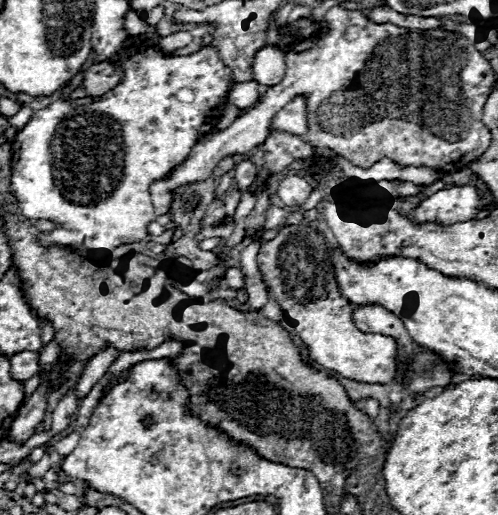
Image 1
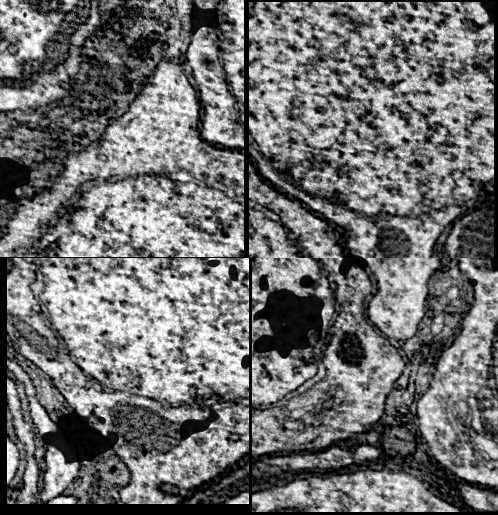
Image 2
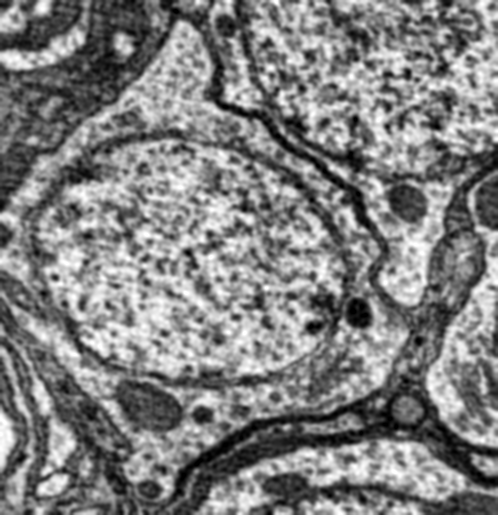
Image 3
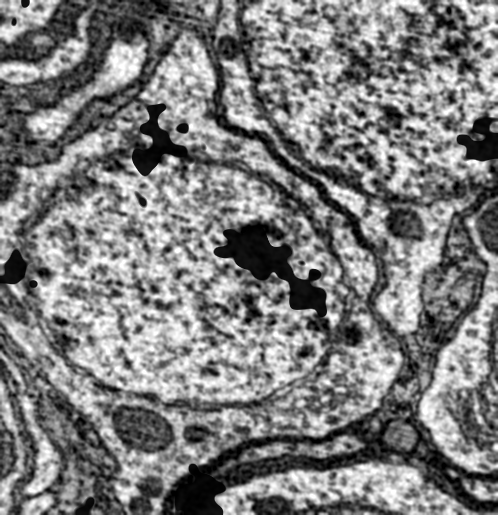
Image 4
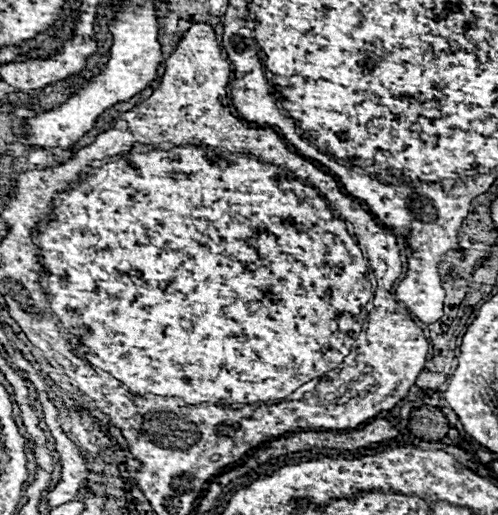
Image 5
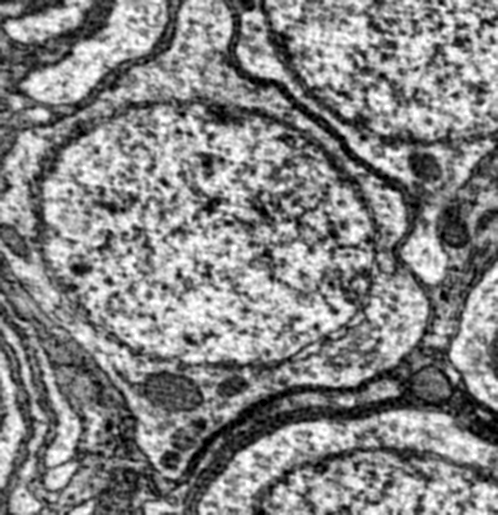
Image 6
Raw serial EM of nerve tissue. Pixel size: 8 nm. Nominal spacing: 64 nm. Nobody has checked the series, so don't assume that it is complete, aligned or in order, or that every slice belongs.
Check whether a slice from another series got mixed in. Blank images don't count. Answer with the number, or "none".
1

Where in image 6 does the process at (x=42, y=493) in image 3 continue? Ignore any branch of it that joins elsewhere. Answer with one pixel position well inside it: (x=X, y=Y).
(x=56, y=478)

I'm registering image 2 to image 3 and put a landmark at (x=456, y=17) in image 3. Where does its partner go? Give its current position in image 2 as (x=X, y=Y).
(x=439, y=53)

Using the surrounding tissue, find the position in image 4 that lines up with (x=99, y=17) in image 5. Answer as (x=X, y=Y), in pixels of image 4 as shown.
(x=89, y=12)

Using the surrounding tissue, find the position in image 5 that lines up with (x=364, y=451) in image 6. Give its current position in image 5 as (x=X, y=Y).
(x=361, y=488)

